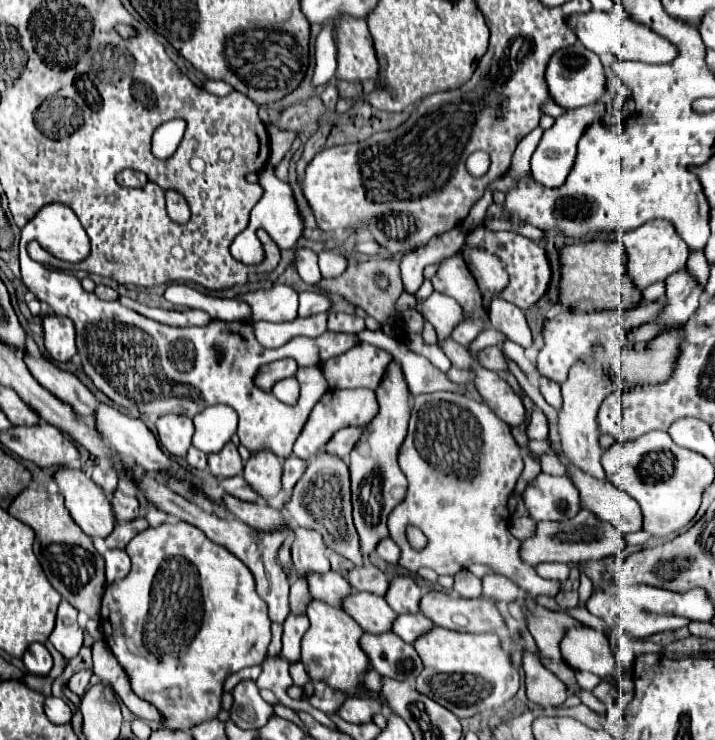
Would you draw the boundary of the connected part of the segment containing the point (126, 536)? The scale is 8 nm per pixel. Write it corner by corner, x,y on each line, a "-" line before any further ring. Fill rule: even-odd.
138,517
134,521
126,521
126,523
118,523
114,525
114,531
104,539
104,543
112,549
112,547
126,547
130,543
132,537
136,537
140,531
148,529
148,521
144,517

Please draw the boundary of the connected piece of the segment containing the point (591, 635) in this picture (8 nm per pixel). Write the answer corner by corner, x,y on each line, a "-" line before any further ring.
590,627
570,629
560,643
562,659
578,671
590,671
598,677
620,675
614,651
604,633

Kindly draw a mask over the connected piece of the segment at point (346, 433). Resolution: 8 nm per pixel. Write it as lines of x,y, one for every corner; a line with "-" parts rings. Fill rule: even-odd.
344,427
340,429
324,447
324,451
336,451
336,455
340,455
344,461
348,461
348,455
352,451
352,447
356,445
356,441
362,437
364,427

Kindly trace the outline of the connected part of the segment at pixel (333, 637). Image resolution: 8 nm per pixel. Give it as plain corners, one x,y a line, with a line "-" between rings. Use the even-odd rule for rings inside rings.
312,601
308,605
306,615
310,619
310,629
302,637
300,661
304,663
310,681
324,681
330,689
336,689
346,695
346,701
338,709
338,715
344,721
372,723
372,717
382,711
382,705
376,699
368,699
368,695
364,695
364,687
360,687
364,685
364,673
370,669
370,659
360,647
360,637
364,635
364,631
346,611
338,607
328,607
320,601

